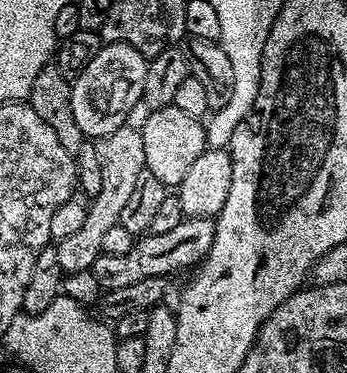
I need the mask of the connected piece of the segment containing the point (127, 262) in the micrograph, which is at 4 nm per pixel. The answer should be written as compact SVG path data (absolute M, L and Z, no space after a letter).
M184 217L183 222L169 232L148 232L142 235L124 255L100 254L91 265L90 272L103 292L128 287L134 281L143 280L145 277L171 276L174 270L183 270L191 265L194 267L202 262L209 252L214 235L215 223L212 219Z

